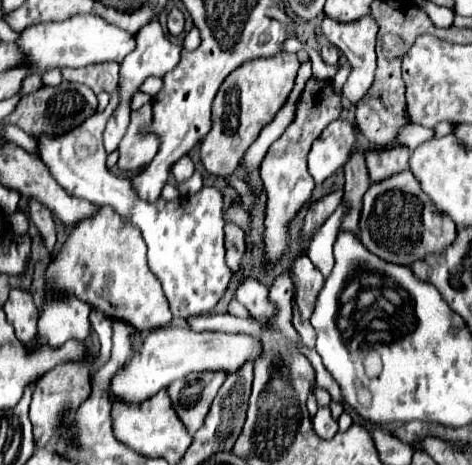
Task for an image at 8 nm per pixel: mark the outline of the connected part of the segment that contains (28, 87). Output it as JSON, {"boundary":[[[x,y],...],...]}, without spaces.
{"boundary":[[[32,74],[32,76],[28,76],[28,78],[26,78],[26,82],[22,82],[20,94],[22,94],[22,96],[26,96],[26,94],[32,94],[32,92],[36,92],[38,88],[42,88],[42,76],[36,76],[36,74]]]}

